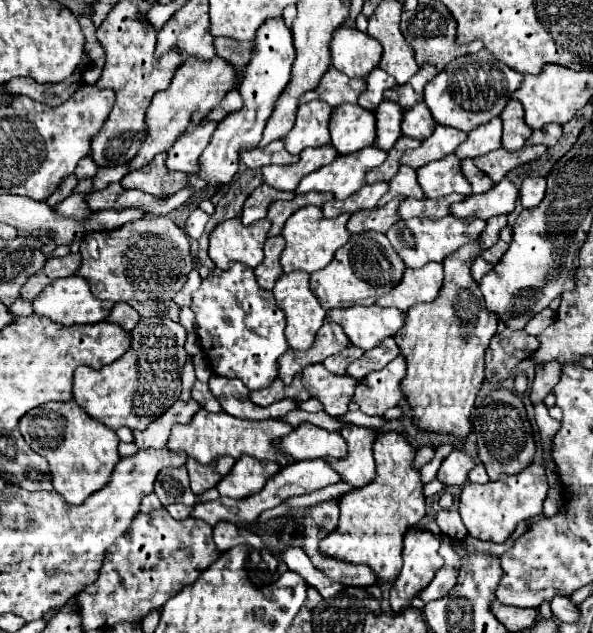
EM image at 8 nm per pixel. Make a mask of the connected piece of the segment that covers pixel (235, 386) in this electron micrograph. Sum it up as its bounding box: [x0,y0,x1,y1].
[208,375,296,419]

